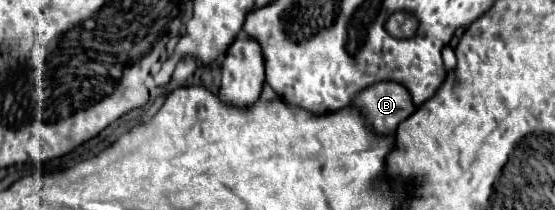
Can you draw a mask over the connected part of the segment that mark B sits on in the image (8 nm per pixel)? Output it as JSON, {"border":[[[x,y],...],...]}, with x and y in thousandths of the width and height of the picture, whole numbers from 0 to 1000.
{"border":[[[717,390],[670,400],[667,419],[652,429],[634,495],[652,524],[652,543],[685,638],[710,629],[717,590],[750,524],[746,486],[739,476],[739,438],[732,438],[732,419]]]}

